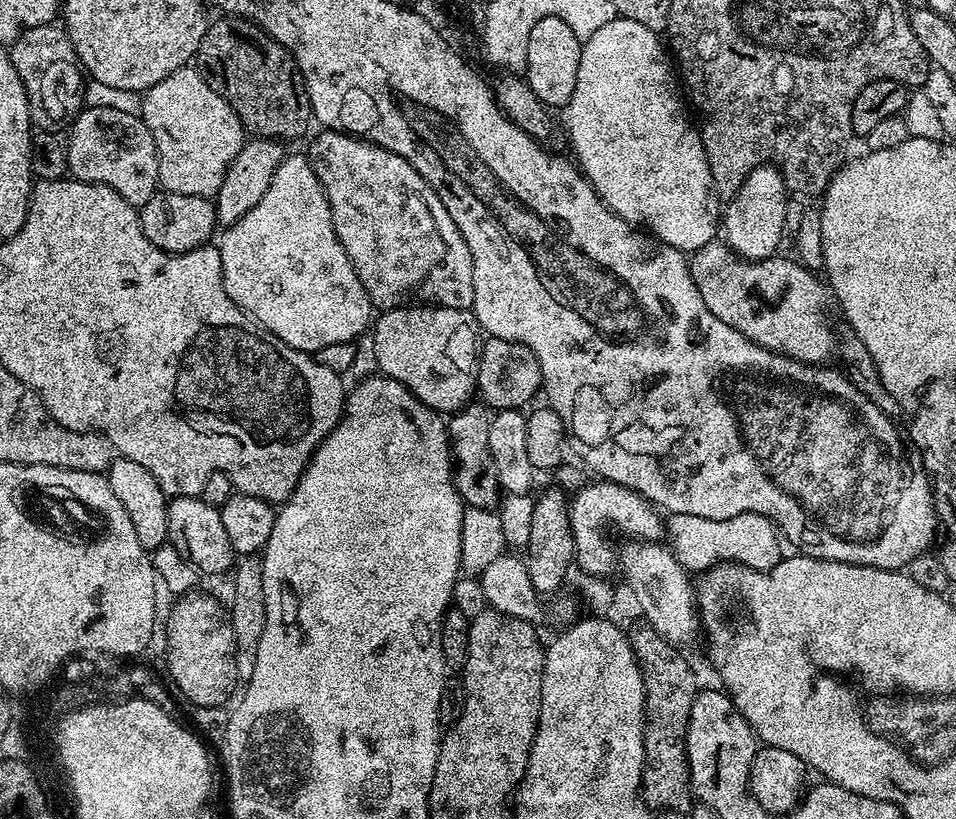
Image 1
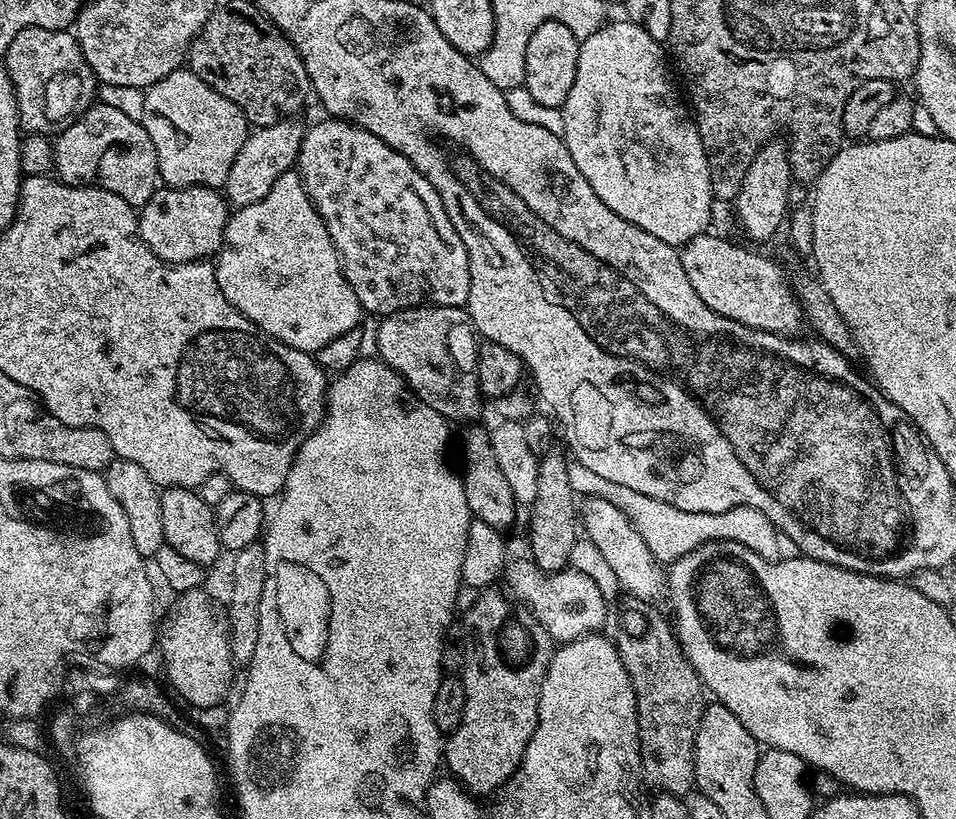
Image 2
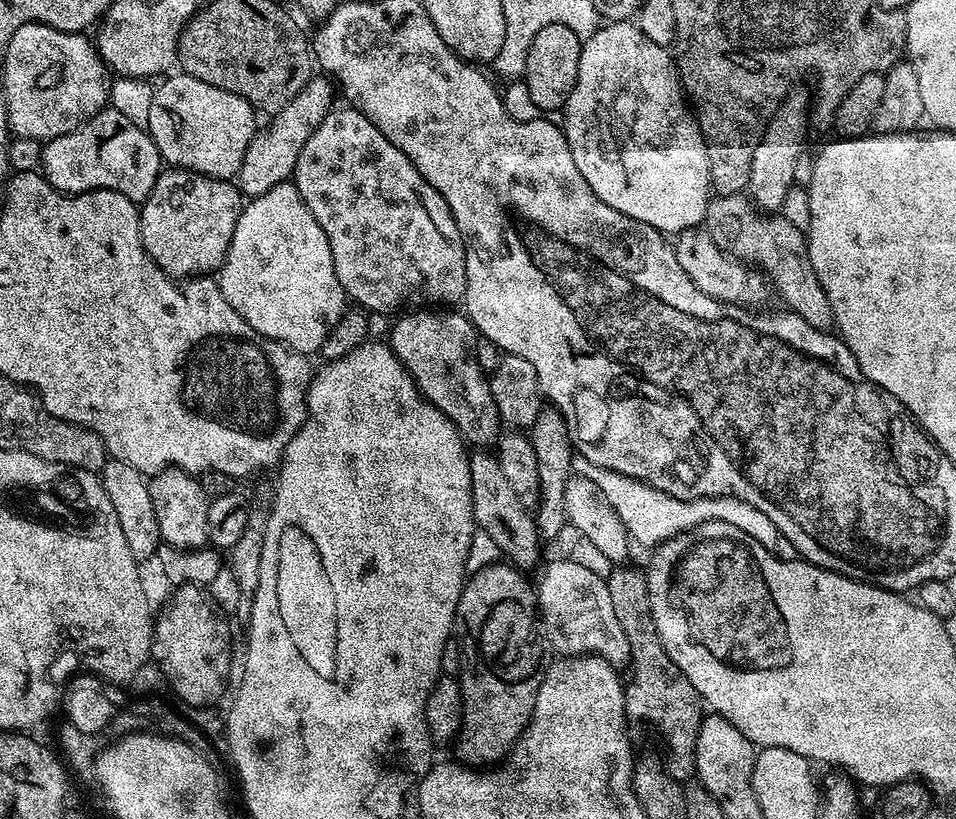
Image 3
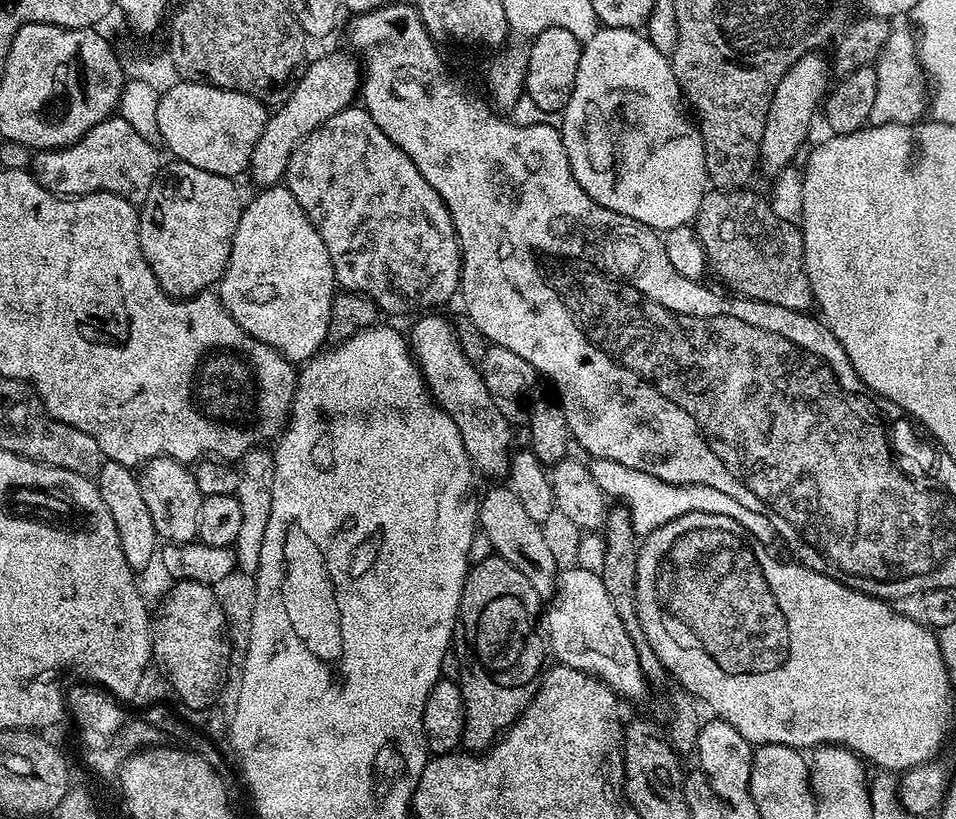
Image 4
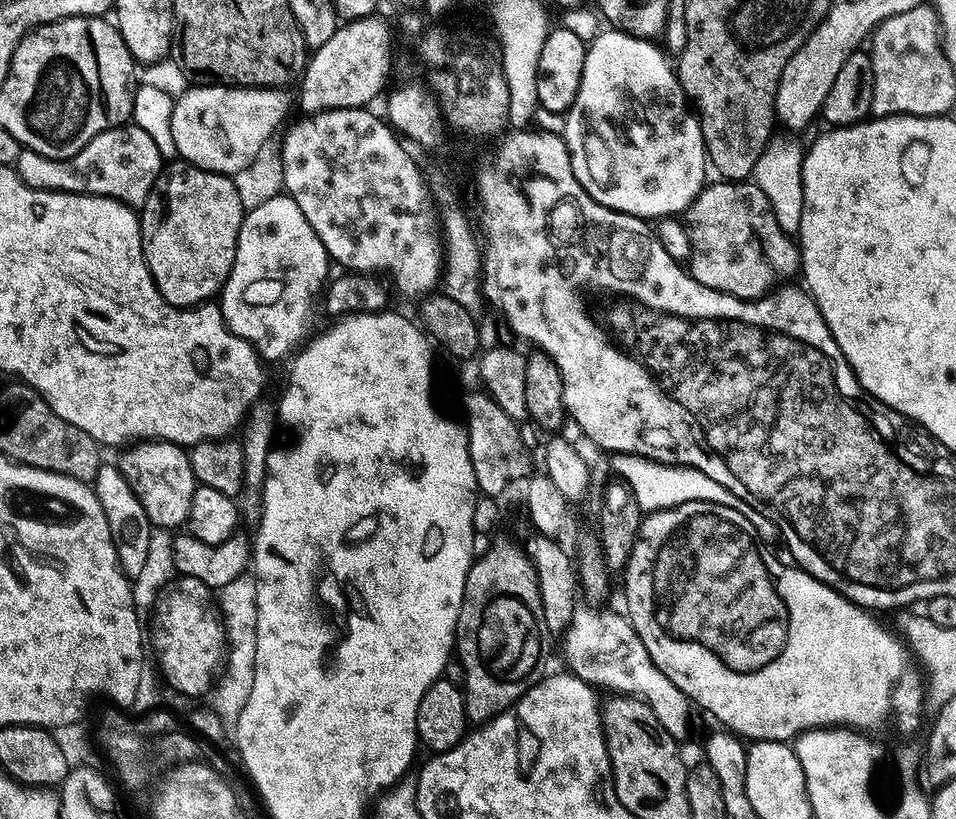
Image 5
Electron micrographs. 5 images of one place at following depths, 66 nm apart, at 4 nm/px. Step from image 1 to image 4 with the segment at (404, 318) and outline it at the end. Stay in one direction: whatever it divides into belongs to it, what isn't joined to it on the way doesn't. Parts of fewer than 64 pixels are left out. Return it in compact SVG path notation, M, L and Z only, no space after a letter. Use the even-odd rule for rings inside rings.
M440 314L421 315L408 334L409 348L416 357L425 387L437 405L458 426L473 467L488 476L505 477L511 467L511 421L505 418L494 403L479 367L466 358L455 325L436 315Z

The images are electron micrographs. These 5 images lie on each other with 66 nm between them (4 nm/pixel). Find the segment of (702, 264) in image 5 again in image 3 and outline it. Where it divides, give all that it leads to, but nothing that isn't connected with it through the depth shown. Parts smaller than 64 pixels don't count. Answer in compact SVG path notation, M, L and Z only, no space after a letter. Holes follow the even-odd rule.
M743 195L716 196L708 201L703 227L723 252L763 272L787 311L798 314L798 318L810 322L810 326L818 330L829 331L834 324L832 307L814 274L805 233L798 226L790 226L779 214L760 218L764 220L756 220L755 215L752 201Z

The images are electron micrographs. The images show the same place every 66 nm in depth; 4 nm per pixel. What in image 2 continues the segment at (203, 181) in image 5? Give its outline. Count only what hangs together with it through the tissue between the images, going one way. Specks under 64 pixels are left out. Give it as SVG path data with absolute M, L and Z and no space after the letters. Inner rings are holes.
M193 186L191 188L157 187L156 193L138 212L138 227L144 245L165 264L192 264L195 260L207 261L215 257L224 242L224 231L228 225L230 205L215 188Z

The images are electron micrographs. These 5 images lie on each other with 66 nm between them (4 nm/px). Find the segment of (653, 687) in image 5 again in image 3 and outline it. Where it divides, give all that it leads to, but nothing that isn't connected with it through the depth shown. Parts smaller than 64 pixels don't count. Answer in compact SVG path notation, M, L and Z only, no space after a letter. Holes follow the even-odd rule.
M570 558L552 560L543 565L540 588L535 589L539 615L550 643L561 657L591 654L601 656L613 666L627 665L630 661L630 642L618 626L618 617L610 603L610 590L605 577L593 574Z

